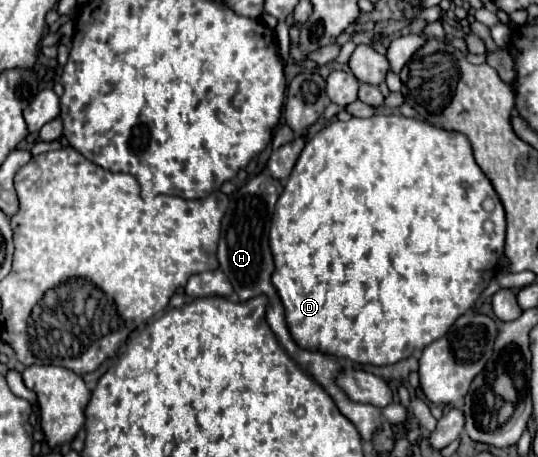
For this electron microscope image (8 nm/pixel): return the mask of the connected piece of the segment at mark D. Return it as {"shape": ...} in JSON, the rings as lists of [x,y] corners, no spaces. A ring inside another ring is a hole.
{"shape":[[[375,114],[371,118],[351,118],[349,122],[333,120],[321,132],[317,132],[311,140],[307,140],[293,172],[285,184],[283,194],[277,200],[277,208],[271,222],[271,252],[275,260],[273,284],[281,296],[285,306],[285,318],[293,340],[307,350],[321,350],[327,354],[335,354],[337,358],[349,358],[359,364],[395,364],[415,350],[423,350],[433,340],[441,338],[453,322],[463,316],[479,294],[487,288],[489,280],[495,276],[495,268],[499,258],[503,256],[505,242],[505,210],[503,204],[493,190],[489,178],[477,166],[473,158],[471,144],[465,134],[455,130],[443,130],[437,126],[429,126],[429,122],[405,118],[401,114]],[[489,198],[489,210],[485,210],[483,202]]]}

